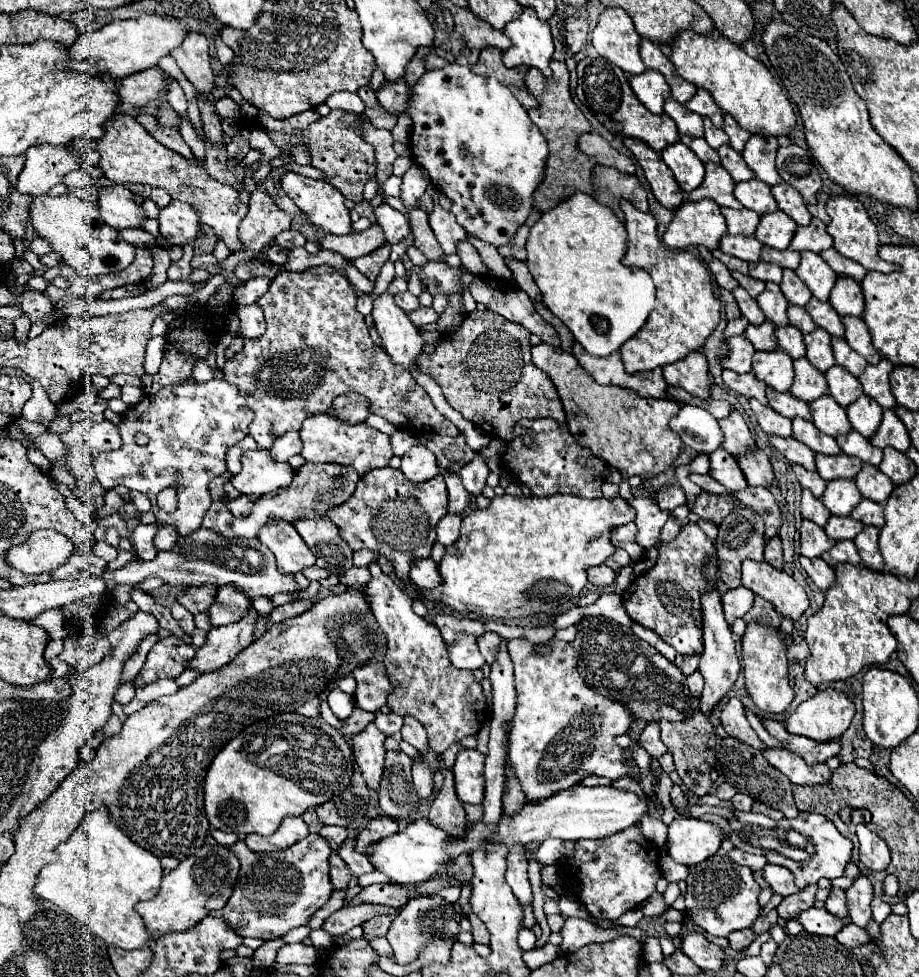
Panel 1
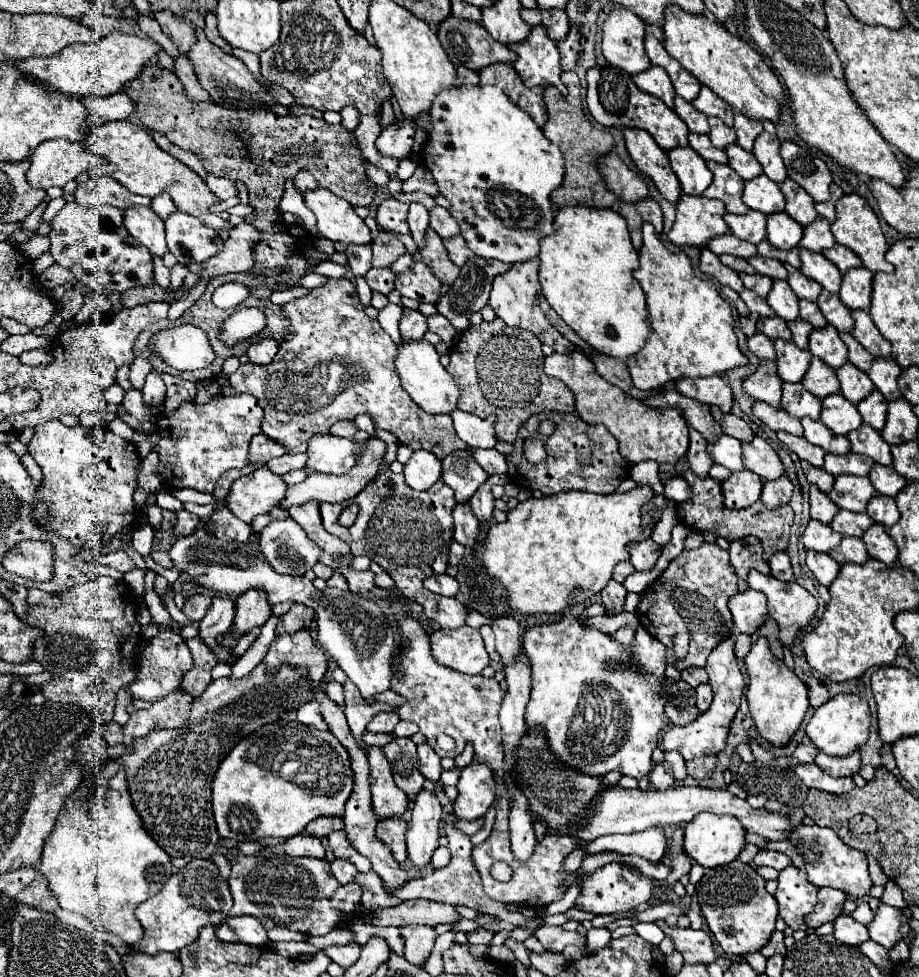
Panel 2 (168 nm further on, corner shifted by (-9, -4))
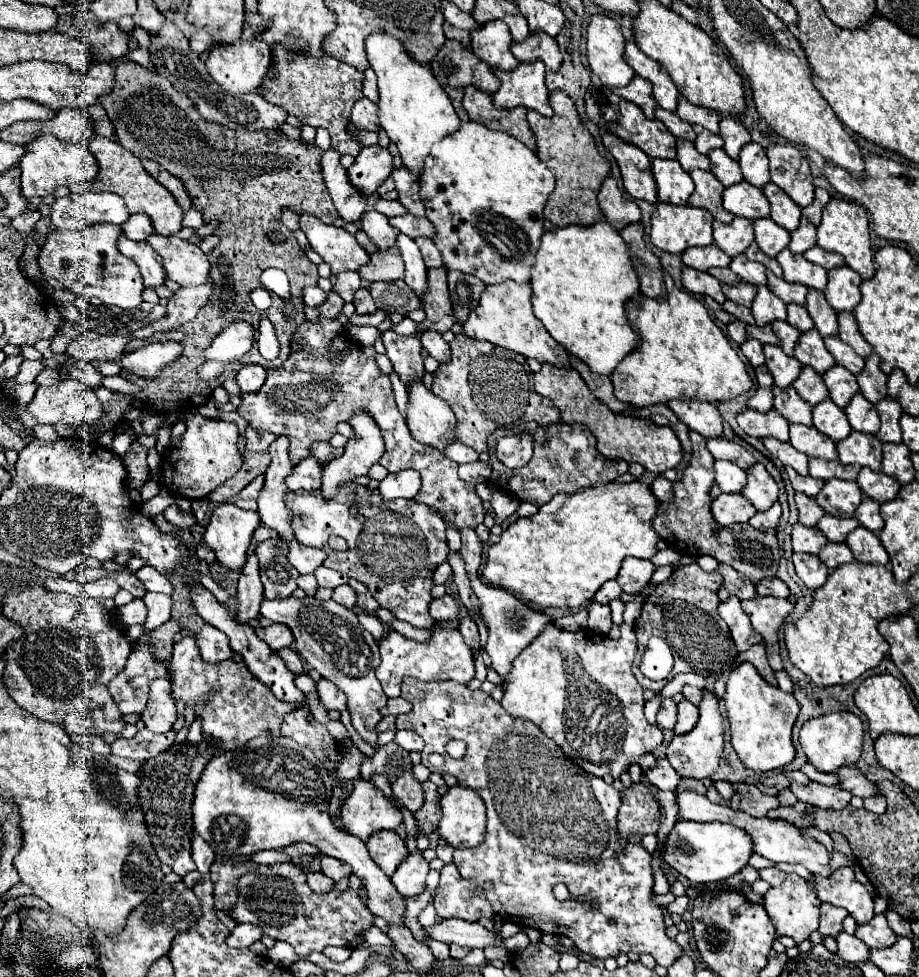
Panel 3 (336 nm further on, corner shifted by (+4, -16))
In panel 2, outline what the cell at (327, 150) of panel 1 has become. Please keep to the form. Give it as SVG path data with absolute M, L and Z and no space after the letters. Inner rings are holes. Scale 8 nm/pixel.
M149 62L143 66L141 74L125 84L125 94L135 102L135 114L141 120L145 128L151 132L163 132L173 144L181 146L183 150L189 150L197 154L205 166L205 170L213 176L227 178L233 184L243 182L249 192L249 206L253 212L245 218L245 222L253 224L261 232L261 242L253 248L255 264L247 274L239 276L223 276L215 278L207 284L205 294L177 320L177 324L193 324L207 332L209 342L215 352L215 360L209 368L195 370L195 372L173 372L173 368L157 366L159 372L167 372L173 376L179 376L183 380L191 382L203 382L209 378L217 378L221 372L221 364L229 356L241 356L247 352L247 346L227 348L219 342L217 334L223 326L223 320L231 316L231 312L219 310L211 302L211 294L217 286L227 282L243 282L257 290L257 298L267 298L267 284L293 284L297 286L297 276L309 274L317 264L329 260L327 254L319 252L313 246L311 236L301 225L289 225L283 222L279 202L285 194L285 182L293 180L297 172L303 168L311 172L319 184L319 188L327 188L335 196L347 200L353 208L357 206L369 206L373 202L375 190L373 182L367 178L363 168L363 156L353 140L353 134L347 132L341 124L331 126L325 120L313 118L313 116L279 116L271 112L269 108L253 110L227 110L213 102L191 102L185 94L183 84L179 82L177 74L173 70L161 68L157 62ZM257 168L263 168L259 174ZM289 266L287 274L273 274L265 276L263 270L267 268L279 268Z

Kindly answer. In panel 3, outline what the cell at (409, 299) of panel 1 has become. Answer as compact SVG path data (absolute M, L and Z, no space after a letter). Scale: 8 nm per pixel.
M392 328L382 334L386 354L398 372L400 380L408 386L408 380L422 380L424 376L424 358L418 336L400 336Z

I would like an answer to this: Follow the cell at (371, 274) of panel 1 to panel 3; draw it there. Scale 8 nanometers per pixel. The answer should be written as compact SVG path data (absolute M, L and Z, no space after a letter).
M360 288L356 292L354 306L356 306L358 314L374 314L378 310L376 304L374 304L374 300L372 300L372 296L370 296L370 292L368 292L368 288Z

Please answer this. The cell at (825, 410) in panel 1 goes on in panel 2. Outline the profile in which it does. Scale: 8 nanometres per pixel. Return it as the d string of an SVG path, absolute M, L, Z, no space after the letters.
M839 392L823 398L821 422L835 434L845 434L845 436L863 424L857 406L845 400L845 396L841 396Z

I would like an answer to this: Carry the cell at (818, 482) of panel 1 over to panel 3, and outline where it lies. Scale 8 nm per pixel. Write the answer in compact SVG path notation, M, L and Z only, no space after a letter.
M792 476L790 478L792 480L792 488L796 490L796 492L804 492L804 494L808 494L808 496L816 496L820 490L822 490L822 486L824 486L824 482L822 480L816 480L816 478L812 478L812 476Z

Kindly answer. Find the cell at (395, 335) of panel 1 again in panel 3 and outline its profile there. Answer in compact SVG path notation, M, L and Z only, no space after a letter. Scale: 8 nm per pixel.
M410 382L408 384L408 406L406 406L406 422L410 434L428 446L438 448L440 452L444 446L456 438L454 426L456 418L452 408L448 408L446 400L434 396L424 382Z

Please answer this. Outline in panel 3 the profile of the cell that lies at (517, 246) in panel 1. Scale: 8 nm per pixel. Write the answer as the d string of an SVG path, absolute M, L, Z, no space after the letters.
M508 280L496 286L486 286L486 290L482 292L480 304L476 306L476 310L470 312L468 322L464 324L464 334L470 338L488 340L496 346L514 350L526 358L536 358L540 364L548 362L558 368L570 368L566 350L556 340L552 340L544 324L532 312L530 282L516 284L514 280Z

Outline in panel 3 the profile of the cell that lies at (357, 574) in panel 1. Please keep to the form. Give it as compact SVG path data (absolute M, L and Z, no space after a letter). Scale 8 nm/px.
M342 584L338 588L334 588L334 596L332 596L334 602L346 606L346 608L352 608L356 604L356 592L348 586L348 584Z

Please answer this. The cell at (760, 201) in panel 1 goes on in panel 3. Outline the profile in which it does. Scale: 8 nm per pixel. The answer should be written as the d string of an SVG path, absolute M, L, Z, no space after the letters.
M738 182L724 190L724 208L734 216L758 220L770 216L770 204L762 190L748 182Z

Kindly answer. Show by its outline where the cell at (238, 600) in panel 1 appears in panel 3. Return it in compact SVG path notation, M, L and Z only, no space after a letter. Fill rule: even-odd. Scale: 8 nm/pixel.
M184 636L174 644L170 658L170 682L172 696L176 700L184 700L192 704L196 714L202 714L202 730L206 740L222 740L222 748L238 748L256 736L280 736L280 724L288 712L296 706L276 700L276 696L250 674L244 662L236 662L232 658L220 664L208 664L200 656L200 648L194 636ZM214 692L212 698L206 694ZM206 704L206 706L198 706Z

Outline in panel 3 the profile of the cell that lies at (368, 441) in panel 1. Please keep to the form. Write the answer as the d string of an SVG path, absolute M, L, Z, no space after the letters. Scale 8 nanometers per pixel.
M308 456L294 466L294 472L288 476L286 486L292 492L318 490L322 486L322 468L324 464L320 464L320 460L316 460L314 456Z

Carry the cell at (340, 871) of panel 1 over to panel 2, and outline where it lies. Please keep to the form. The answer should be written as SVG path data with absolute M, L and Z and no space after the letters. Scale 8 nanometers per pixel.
M333 860L331 862L331 874L337 878L339 884L349 884L355 880L357 870L347 860Z

